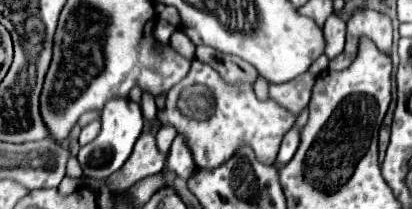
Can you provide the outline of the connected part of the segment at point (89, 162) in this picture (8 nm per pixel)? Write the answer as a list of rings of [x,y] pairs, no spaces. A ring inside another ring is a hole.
[[[110,99],[104,109],[102,109],[102,131],[100,135],[84,145],[78,153],[78,161],[84,169],[84,177],[88,179],[108,179],[114,171],[118,171],[126,159],[130,157],[132,153],[132,147],[136,143],[136,139],[140,137],[142,133],[142,125],[144,125],[144,119],[142,119],[142,111],[140,111],[140,105],[130,101],[130,99]]]

